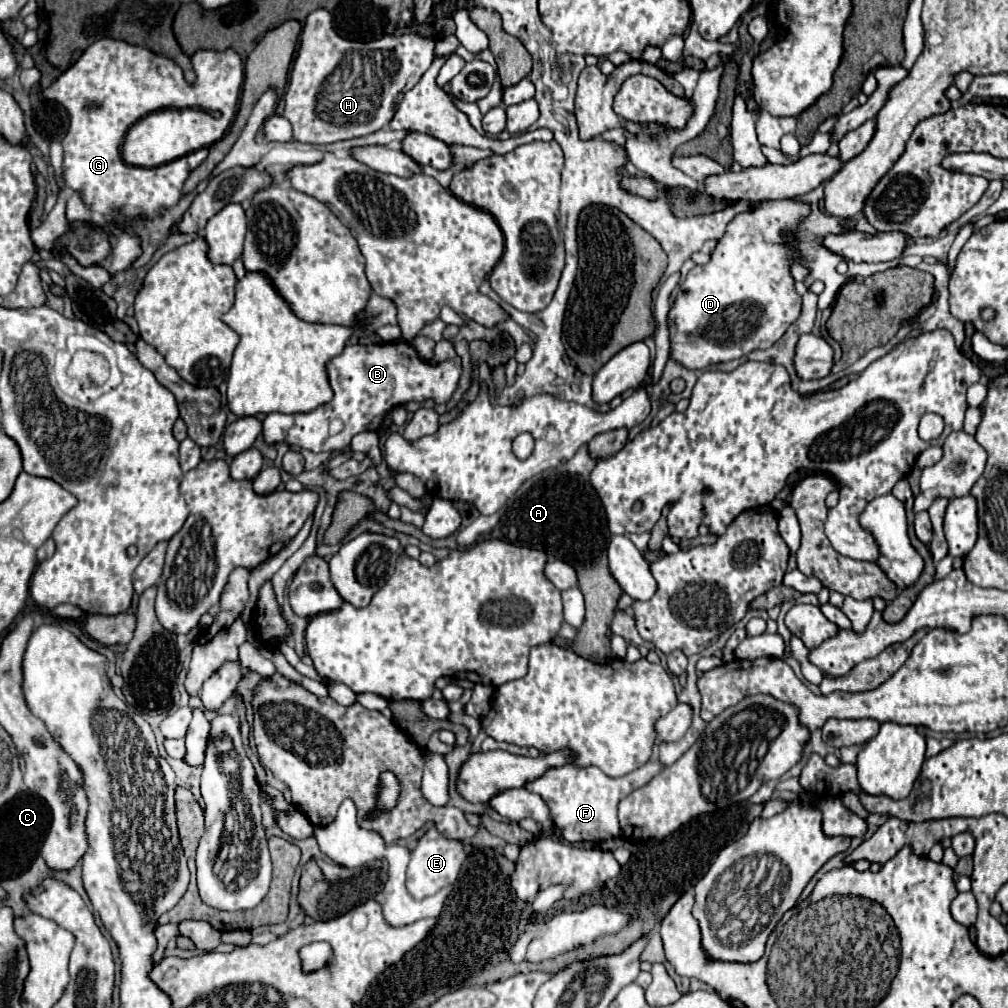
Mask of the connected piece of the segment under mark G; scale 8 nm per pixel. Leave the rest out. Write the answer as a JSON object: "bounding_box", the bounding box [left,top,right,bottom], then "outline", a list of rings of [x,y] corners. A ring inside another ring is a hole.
{"bounding_box":[43,37,243,219],"outline":[[[103,37],[89,45],[83,55],[43,91],[47,99],[61,103],[69,111],[69,131],[63,137],[63,177],[67,187],[81,193],[91,211],[109,219],[113,215],[155,217],[159,207],[171,207],[179,201],[185,179],[203,163],[207,149],[197,149],[159,167],[135,167],[123,161],[121,143],[131,125],[161,109],[231,109],[231,115],[235,115],[243,85],[243,61],[239,53],[233,49],[199,49],[193,55],[193,69],[197,83],[189,85],[173,59],[121,39]],[[89,103],[97,103],[99,107],[87,109]]]}

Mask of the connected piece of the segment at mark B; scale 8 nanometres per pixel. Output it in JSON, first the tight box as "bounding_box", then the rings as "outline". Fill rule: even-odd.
{"bounding_box":[263,341,463,453],"outline":[[[395,341],[383,345],[347,345],[343,353],[325,365],[325,371],[333,389],[333,399],[311,413],[269,413],[263,421],[263,437],[267,443],[287,443],[315,453],[345,451],[357,433],[379,431],[393,407],[427,399],[447,403],[459,385],[463,365],[461,357],[433,365],[423,361],[411,343]],[[333,421],[341,421],[341,431],[331,433]]]}

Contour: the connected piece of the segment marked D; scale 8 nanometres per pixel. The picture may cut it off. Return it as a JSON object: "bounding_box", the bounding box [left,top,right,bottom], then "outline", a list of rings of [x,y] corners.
{"bounding_box":[667,199,811,371],"outline":[[[797,199],[783,201],[763,201],[757,207],[735,215],[727,233],[717,241],[711,261],[707,265],[697,265],[689,271],[687,279],[681,283],[681,291],[667,315],[671,351],[669,357],[689,371],[707,369],[717,363],[733,361],[749,355],[755,349],[769,349],[775,345],[787,327],[801,315],[801,295],[795,291],[795,279],[791,275],[791,265],[801,257],[799,241],[793,235],[797,227],[809,217],[811,205]]]}

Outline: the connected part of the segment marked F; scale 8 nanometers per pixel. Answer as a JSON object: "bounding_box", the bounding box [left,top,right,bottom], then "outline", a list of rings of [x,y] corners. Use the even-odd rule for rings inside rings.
{"bounding_box":[525,761,663,843],"outline":[[[649,761],[643,767],[623,775],[623,777],[609,777],[599,767],[579,769],[575,765],[561,765],[547,769],[541,777],[527,781],[525,787],[531,793],[537,793],[549,807],[549,817],[559,829],[561,837],[571,843],[577,841],[605,841],[611,837],[619,837],[619,821],[617,821],[617,803],[629,795],[633,789],[643,787],[651,777],[655,777],[663,767],[659,761]]]}

